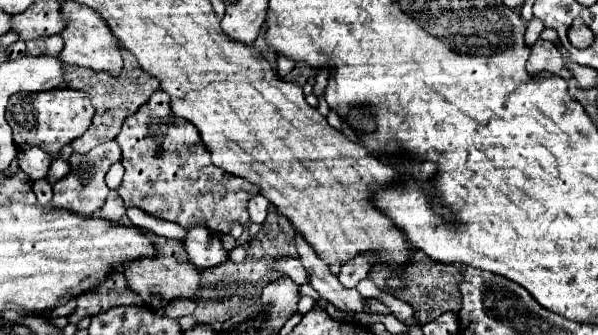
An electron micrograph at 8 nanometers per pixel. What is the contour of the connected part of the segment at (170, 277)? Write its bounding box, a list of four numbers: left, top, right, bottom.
[123,231,201,309]

